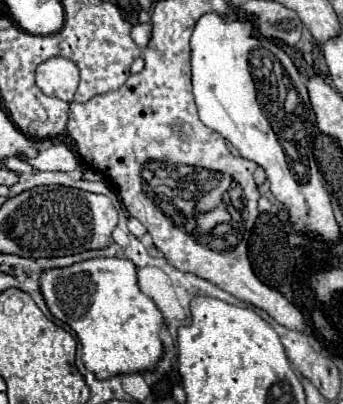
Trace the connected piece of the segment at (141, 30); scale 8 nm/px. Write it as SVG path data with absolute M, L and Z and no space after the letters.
M146 23L146 25L136 25L134 29L132 29L132 39L134 39L134 43L140 47L140 49L144 49L146 45L148 45L148 41L150 41L150 31L152 31L152 27L150 27L150 23Z

